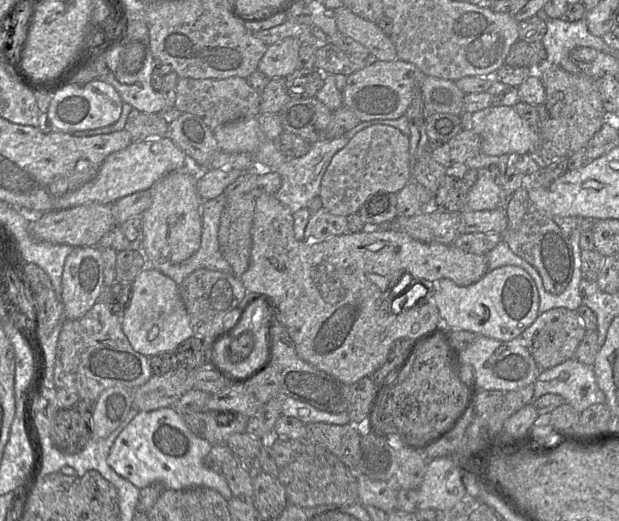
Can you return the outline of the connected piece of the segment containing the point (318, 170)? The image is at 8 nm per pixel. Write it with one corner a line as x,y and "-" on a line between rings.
364,121
359,122
354,128
345,132
341,136
314,142
311,144
309,151
305,155
298,158
288,159
284,162
276,170
280,174
282,182
280,189
274,194
277,200
287,206
292,213
299,209
306,208
308,202
319,195
322,177
334,154
342,149
357,132
374,124
375,122
367,124
364,124

